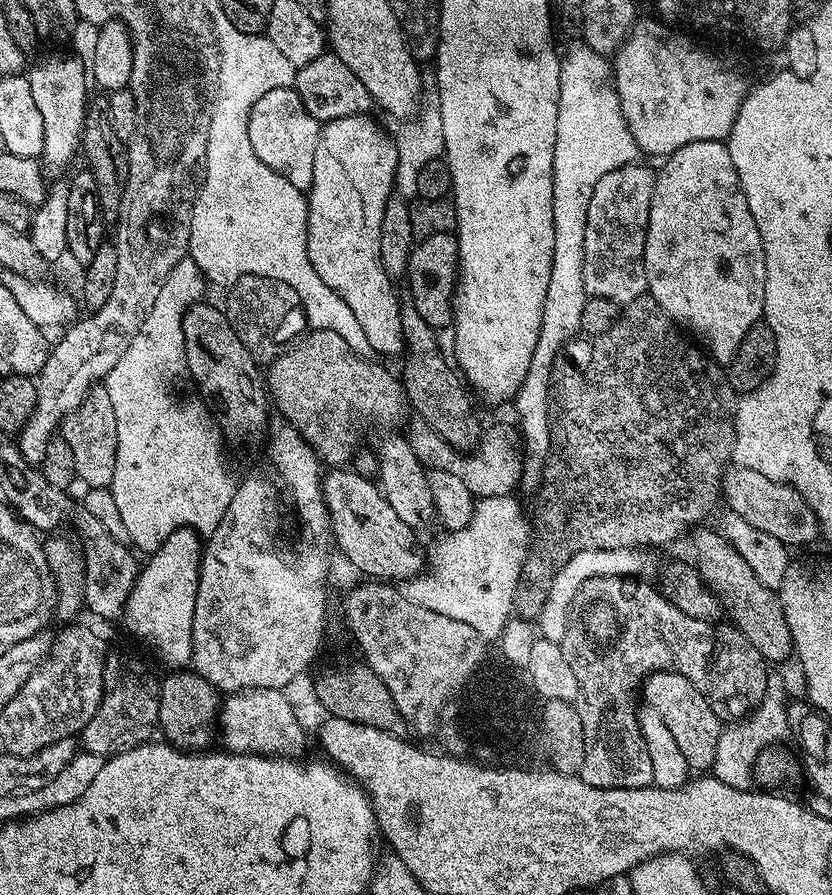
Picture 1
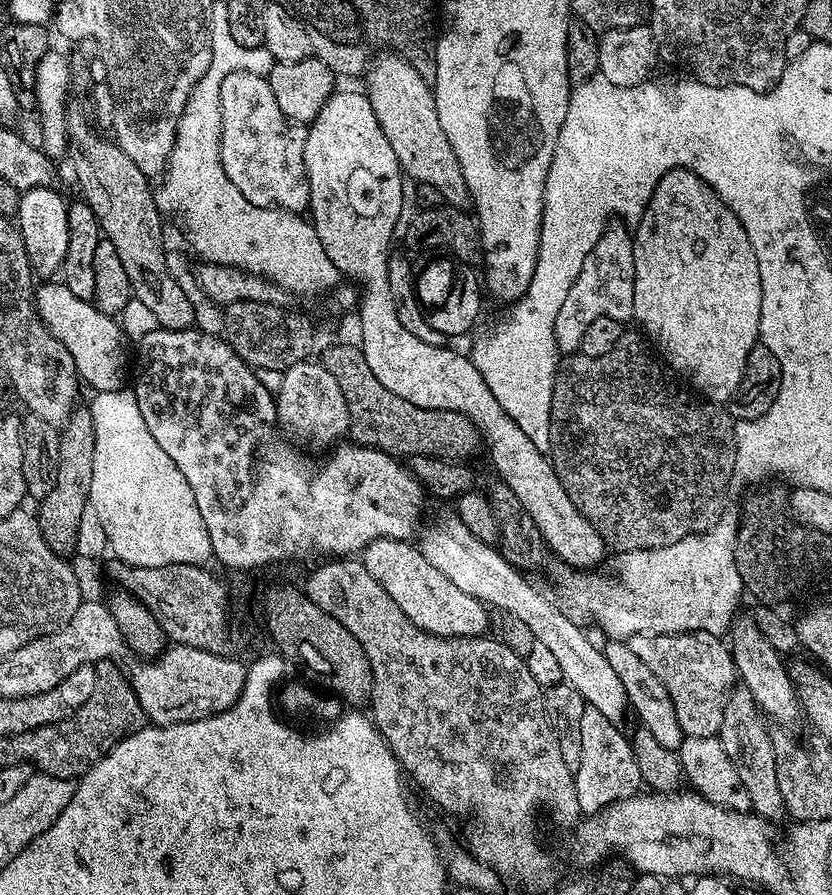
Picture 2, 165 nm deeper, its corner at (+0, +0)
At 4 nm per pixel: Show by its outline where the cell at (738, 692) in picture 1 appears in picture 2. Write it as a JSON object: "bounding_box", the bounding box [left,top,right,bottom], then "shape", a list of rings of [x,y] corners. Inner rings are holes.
{"bounding_box":[719,686,785,822],"shape":[[[743,686],[733,687],[728,694],[726,710],[722,714],[719,739],[725,754],[736,767],[740,787],[746,790],[751,811],[761,820],[775,822],[785,819],[782,790],[778,790],[776,755],[774,754],[773,733],[768,733],[769,721],[754,702],[750,690]]]}

